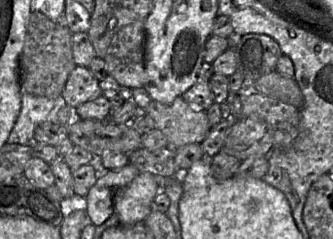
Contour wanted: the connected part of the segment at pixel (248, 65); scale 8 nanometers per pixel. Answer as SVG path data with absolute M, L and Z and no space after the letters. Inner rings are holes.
M246 34L241 37L239 44L234 48L237 70L243 76L243 90L254 87L255 81L263 75L276 71L278 59L282 51L278 43L266 34Z

